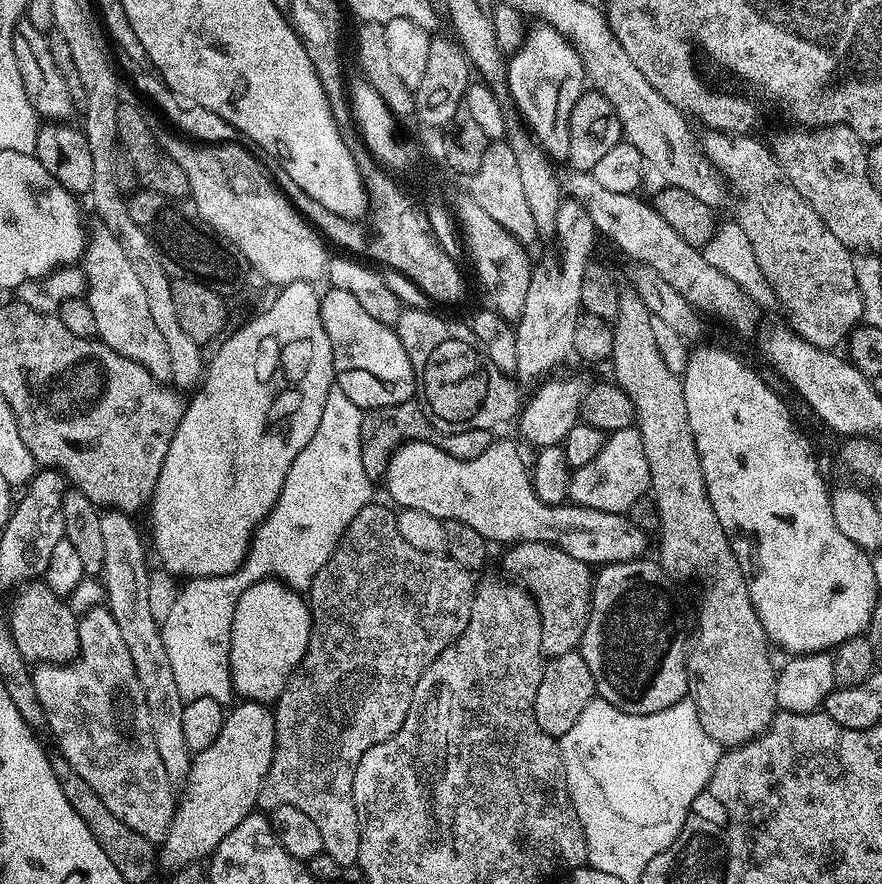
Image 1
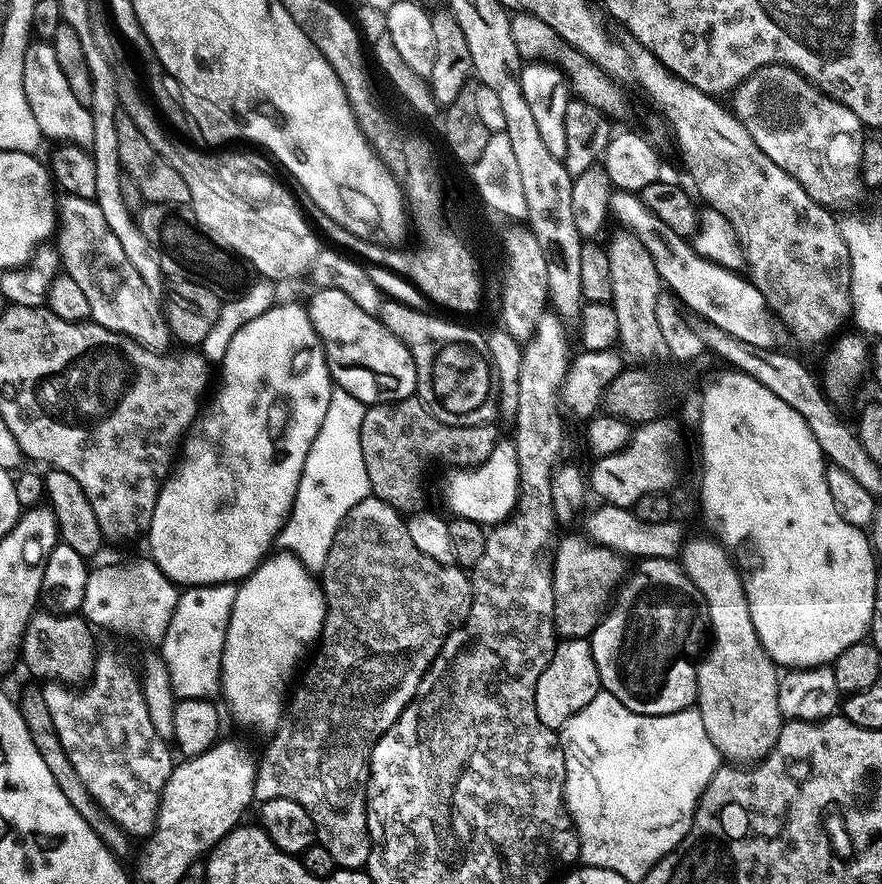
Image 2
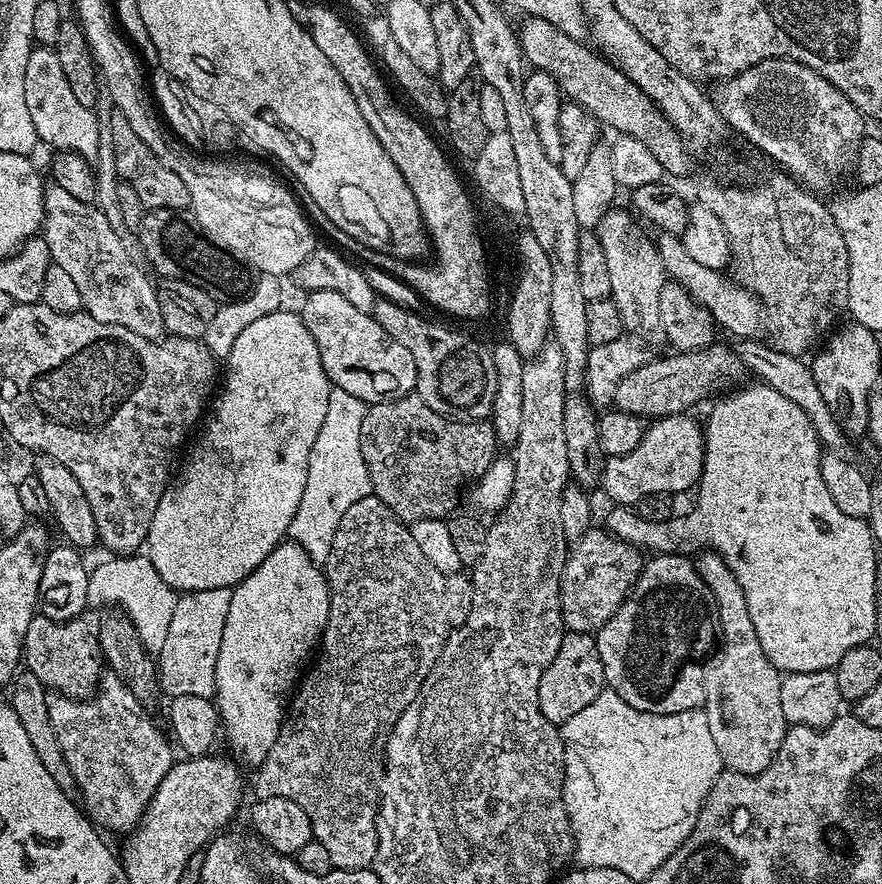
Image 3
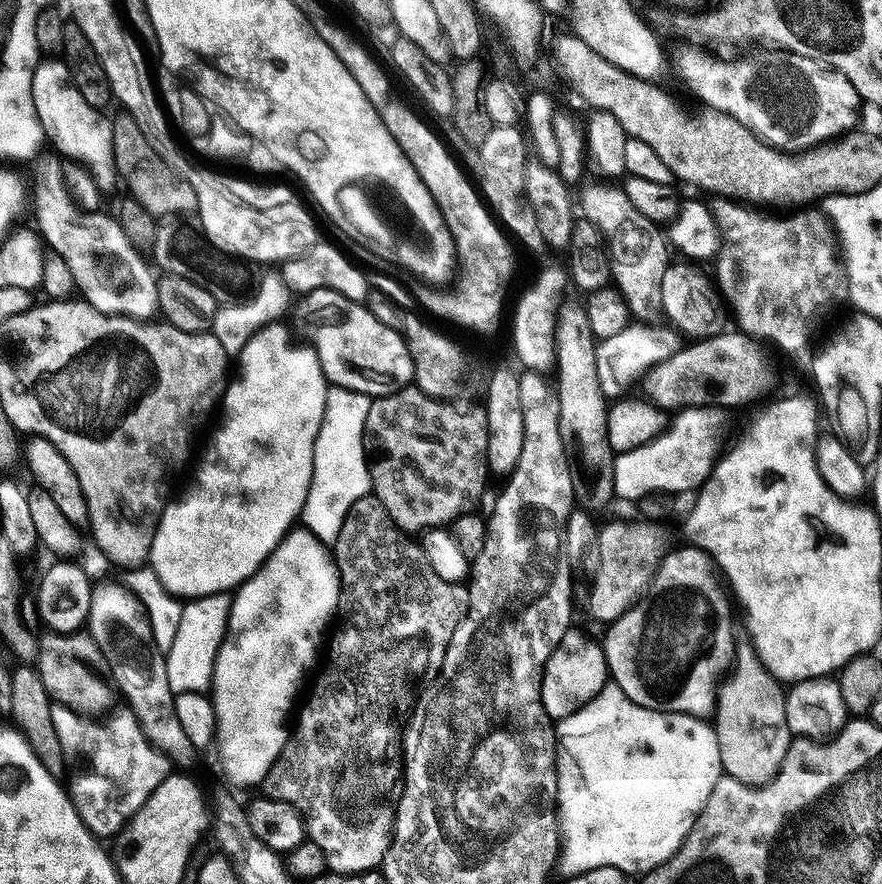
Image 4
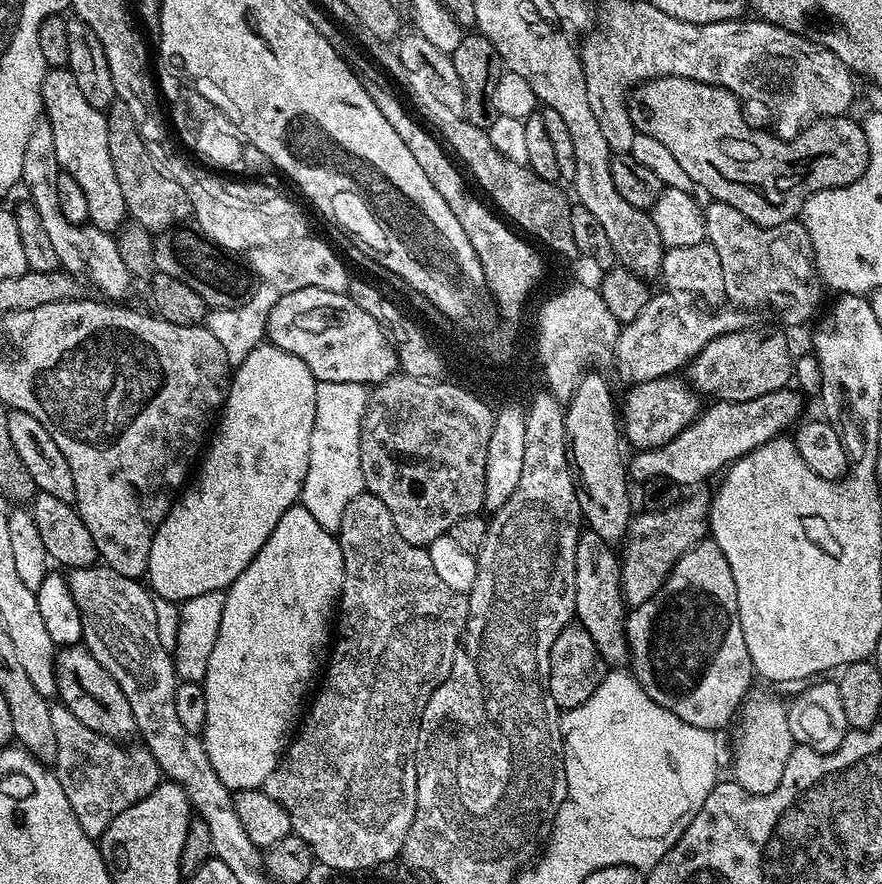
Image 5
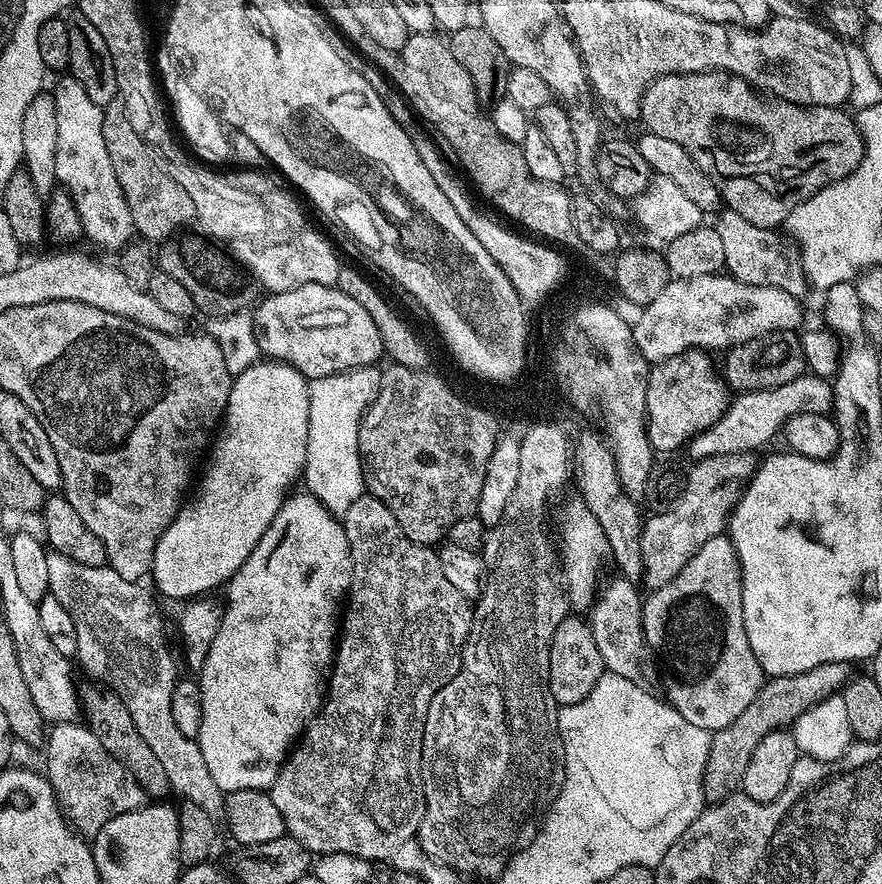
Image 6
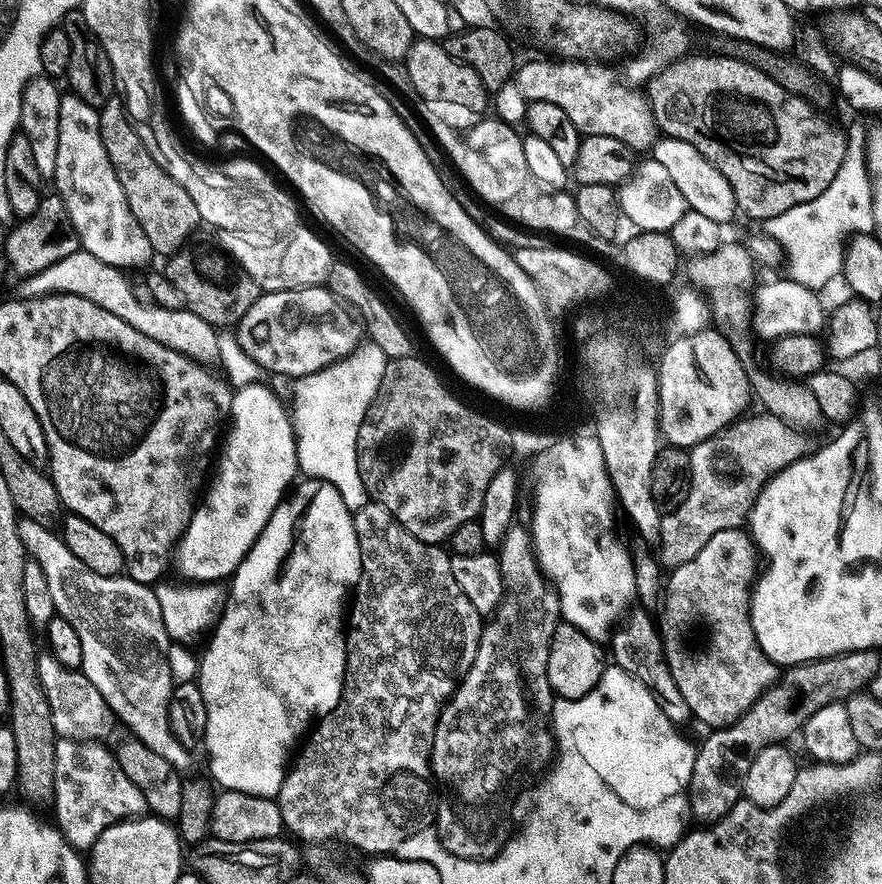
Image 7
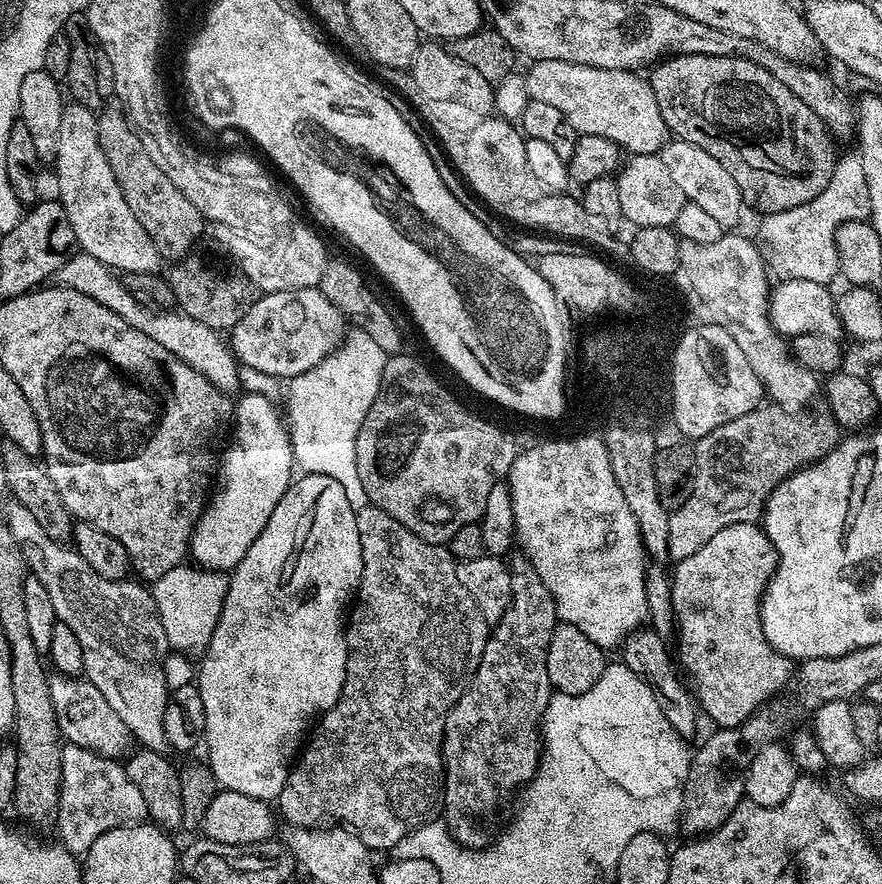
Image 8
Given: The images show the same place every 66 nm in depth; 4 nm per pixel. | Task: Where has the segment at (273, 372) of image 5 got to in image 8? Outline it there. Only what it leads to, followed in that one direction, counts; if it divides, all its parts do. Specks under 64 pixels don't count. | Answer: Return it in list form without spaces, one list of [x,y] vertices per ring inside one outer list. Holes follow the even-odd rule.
[[[244,394],[240,398],[234,404],[236,437],[232,440],[232,449],[222,456],[224,481],[220,489],[219,484],[215,489],[216,497],[205,503],[190,545],[191,559],[196,559],[193,561],[199,567],[222,573],[242,562],[246,550],[262,534],[266,522],[270,522],[270,514],[274,514],[274,506],[278,506],[294,479],[292,438],[281,413],[280,416],[276,413],[277,405],[262,396]]]

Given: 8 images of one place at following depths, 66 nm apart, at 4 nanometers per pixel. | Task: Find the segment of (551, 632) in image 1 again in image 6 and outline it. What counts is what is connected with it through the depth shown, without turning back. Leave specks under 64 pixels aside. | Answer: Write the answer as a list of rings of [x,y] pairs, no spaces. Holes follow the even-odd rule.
[[[751,452],[708,456],[697,461],[692,473],[687,473],[684,492],[665,512],[651,513],[640,529],[642,538],[642,566],[644,567],[643,587],[655,590],[666,586],[710,542],[710,538],[725,531],[733,508],[744,494],[749,480],[756,473],[758,460]]]

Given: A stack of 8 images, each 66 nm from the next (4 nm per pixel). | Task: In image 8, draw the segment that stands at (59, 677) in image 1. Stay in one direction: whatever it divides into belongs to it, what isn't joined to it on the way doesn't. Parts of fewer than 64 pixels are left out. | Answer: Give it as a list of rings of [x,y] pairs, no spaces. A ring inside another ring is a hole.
[[[65,743],[62,747],[62,786],[60,787],[60,805],[56,819],[55,835],[59,843],[73,856],[83,857],[106,834],[115,828],[127,828],[129,824],[141,823],[147,817],[146,802],[142,798],[142,790],[130,782],[123,763],[120,760],[108,760],[96,752],[86,750],[77,744]]]

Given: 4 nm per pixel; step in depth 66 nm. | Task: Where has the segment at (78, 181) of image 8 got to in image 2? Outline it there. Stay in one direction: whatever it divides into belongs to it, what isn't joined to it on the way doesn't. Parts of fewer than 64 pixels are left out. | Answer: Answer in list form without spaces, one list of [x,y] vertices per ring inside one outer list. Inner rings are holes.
[[[29,43],[22,62],[22,90],[26,102],[30,102],[30,114],[34,114],[34,122],[38,122],[41,137],[48,139],[49,136],[56,140],[52,142],[91,145],[94,138],[92,109],[74,98],[70,82],[66,82],[66,74],[62,74],[62,66],[58,66],[58,58],[51,43]]]

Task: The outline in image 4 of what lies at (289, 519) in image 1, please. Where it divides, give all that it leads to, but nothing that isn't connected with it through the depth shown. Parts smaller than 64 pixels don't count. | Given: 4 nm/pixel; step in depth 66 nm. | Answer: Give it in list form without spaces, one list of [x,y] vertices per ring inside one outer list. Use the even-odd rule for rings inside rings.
[[[335,386],[329,387],[326,394],[326,408],[322,418],[322,426],[318,430],[316,441],[314,442],[312,481],[310,482],[310,490],[306,494],[306,502],[302,513],[303,527],[314,533],[325,546],[335,545],[338,534],[345,531],[344,519],[346,514],[352,511],[354,502],[358,502],[358,498],[369,495],[372,486],[372,479],[368,473],[369,457],[366,455],[364,442],[366,414],[370,414],[372,402],[373,397]],[[227,592],[197,596],[189,599],[175,617],[176,629],[172,641],[166,647],[166,682],[170,682],[172,693],[203,692],[212,687],[214,662],[224,641],[224,630],[228,612],[232,608],[232,596]]]

